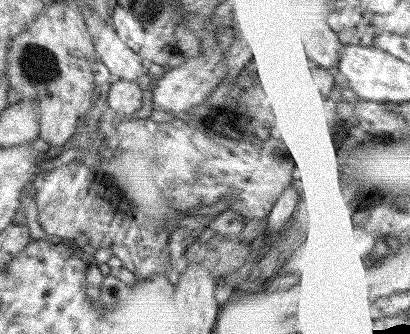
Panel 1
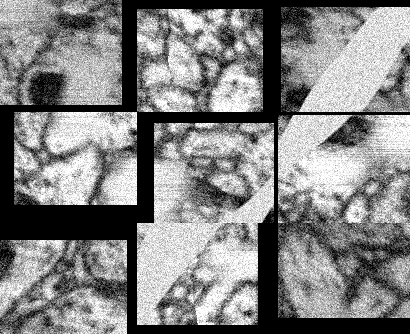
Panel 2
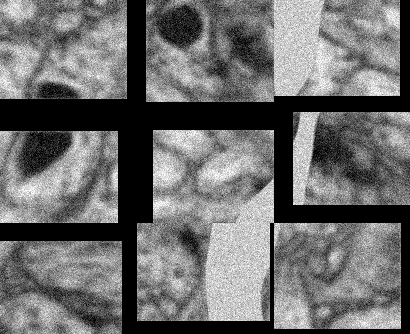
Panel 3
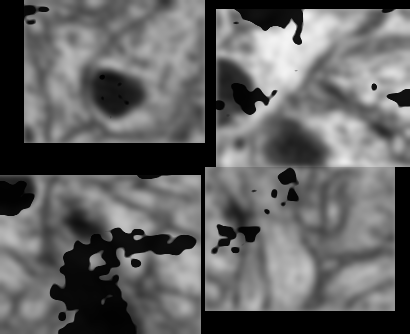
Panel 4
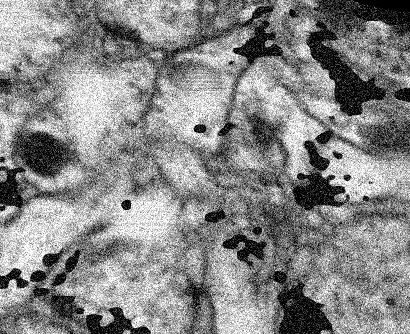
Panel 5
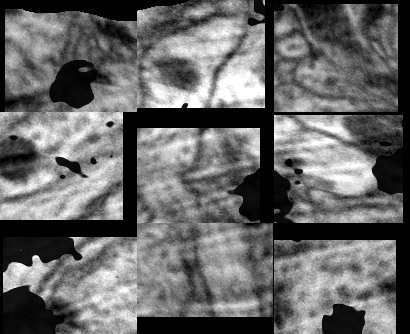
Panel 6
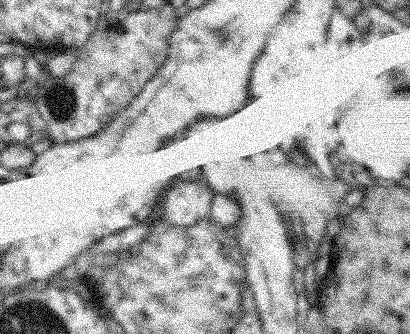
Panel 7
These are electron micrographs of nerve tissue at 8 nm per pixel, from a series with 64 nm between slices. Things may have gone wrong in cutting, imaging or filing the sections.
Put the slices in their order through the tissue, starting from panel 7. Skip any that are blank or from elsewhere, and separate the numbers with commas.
7, 6, 5, 4, 3, 2, 1

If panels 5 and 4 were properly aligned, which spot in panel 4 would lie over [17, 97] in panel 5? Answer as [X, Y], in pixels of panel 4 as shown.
[81, 28]

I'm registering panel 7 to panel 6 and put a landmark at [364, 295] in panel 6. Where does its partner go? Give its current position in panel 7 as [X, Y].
[404, 273]

